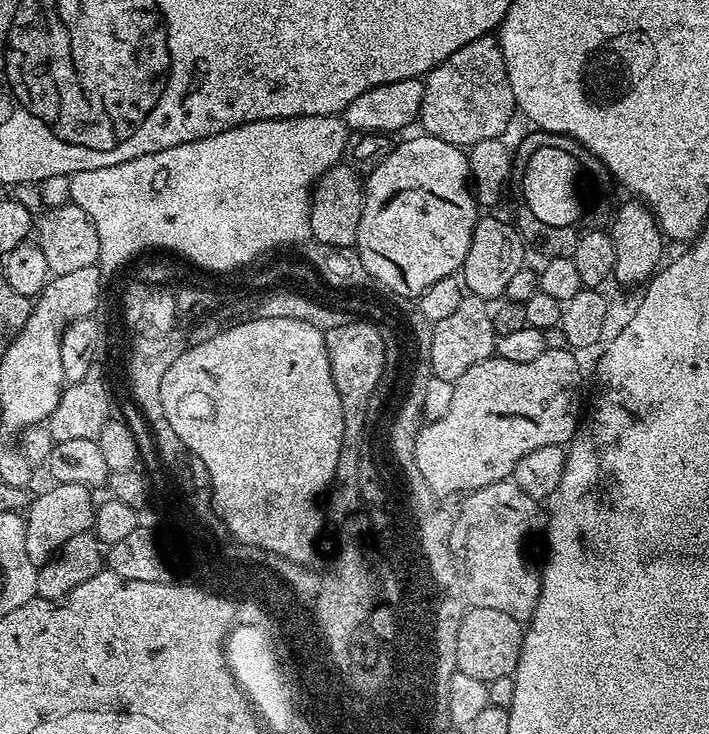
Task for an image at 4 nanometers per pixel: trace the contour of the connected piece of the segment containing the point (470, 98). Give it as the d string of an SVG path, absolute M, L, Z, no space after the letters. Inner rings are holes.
M489 34L462 46L462 50L454 50L446 62L432 69L423 77L424 93L422 94L422 110L418 121L419 127L427 135L442 138L442 142L471 146L478 142L501 139L512 120L512 115L517 115L518 109L514 90L510 90L510 78L506 74L506 62L502 58L499 39Z

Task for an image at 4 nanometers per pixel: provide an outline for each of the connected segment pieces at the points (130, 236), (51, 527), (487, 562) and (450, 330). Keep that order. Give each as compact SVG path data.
M299 116L277 120L255 120L249 124L239 124L236 128L226 130L222 134L170 146L154 154L142 154L130 162L118 162L118 166L102 166L100 170L76 172L73 176L67 177L67 199L88 215L94 230L97 231L100 243L98 264L105 273L119 273L122 261L128 257L128 252L136 252L136 248L144 248L144 244L172 244L172 248L184 248L184 252L188 252L188 256L194 257L195 260L200 260L200 264L208 264L212 268L229 268L232 264L240 264L240 260L248 260L248 256L256 256L256 252L275 253L272 244L280 244L280 240L288 240L288 236L300 236L300 232L308 228L304 220L312 210L312 186L326 170L341 163L349 136L350 129L340 116Z
M53 483L40 497L33 499L26 509L26 554L30 554L30 562L36 565L45 564L52 559L74 534L82 534L93 527L92 520L97 519L96 504L92 496L93 489L77 484Z
M511 479L482 486L477 492L464 508L452 536L452 547L461 562L461 571L465 572L461 583L468 590L468 597L476 602L476 608L502 610L510 618L527 622L540 597L541 569L537 561L532 561L528 547L532 535L542 528L541 505Z
M466 294L462 303L442 322L432 325L430 338L430 359L433 363L433 374L445 380L447 377L461 376L483 360L496 355L496 337L493 309L489 301L480 296Z

